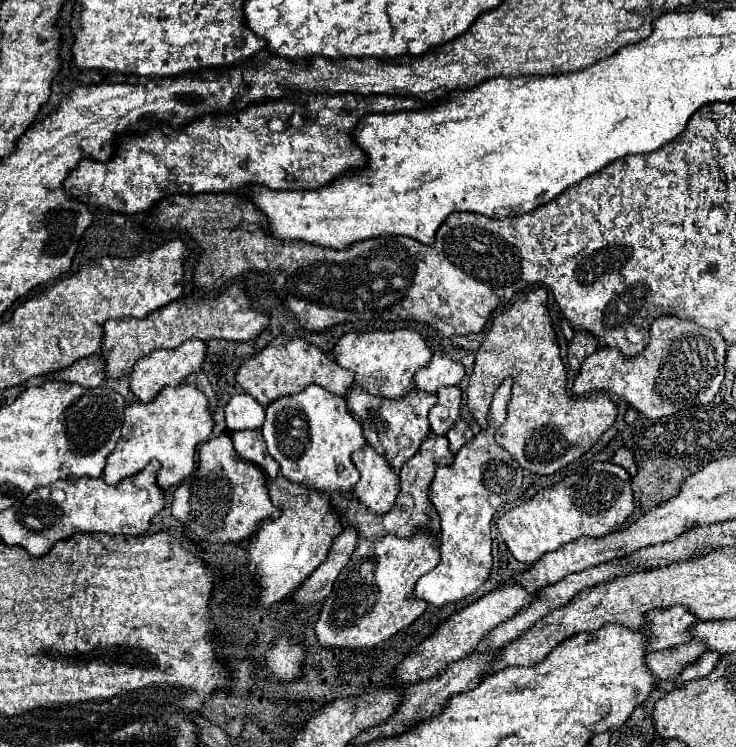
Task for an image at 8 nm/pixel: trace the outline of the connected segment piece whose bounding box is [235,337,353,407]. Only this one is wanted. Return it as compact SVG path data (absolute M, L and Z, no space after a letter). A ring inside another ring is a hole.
M295 337L285 345L267 345L261 353L247 359L239 367L235 381L243 387L245 393L255 397L263 407L267 407L267 405L271 405L271 401L275 401L279 397L301 393L311 383L317 383L323 389L327 389L339 397L347 397L347 391L353 385L353 373L339 369L339 365L331 357L327 357L321 349Z

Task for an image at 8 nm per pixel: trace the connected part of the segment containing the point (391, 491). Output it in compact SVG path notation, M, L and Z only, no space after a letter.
M369 445L353 453L351 459L361 473L361 479L355 485L355 497L375 515L385 515L389 509L393 509L397 499L399 491L397 473Z

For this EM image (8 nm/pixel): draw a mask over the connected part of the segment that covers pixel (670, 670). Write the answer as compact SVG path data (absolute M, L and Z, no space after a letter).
M689 641L671 649L647 653L645 667L651 671L655 681L675 679L681 673L681 669L689 663L695 663L701 653L703 653L703 645L699 645L699 641Z

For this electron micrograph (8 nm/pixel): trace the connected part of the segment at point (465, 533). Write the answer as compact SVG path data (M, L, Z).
M505 379L495 395L487 415L489 427L483 429L473 441L461 447L451 467L437 467L431 483L431 503L441 519L441 545L439 565L423 575L415 585L415 597L429 605L441 607L473 595L491 573L491 519L503 503L503 491L509 491L509 475L521 477L513 457L495 443L495 431L507 417L507 403L511 399L511 379Z

